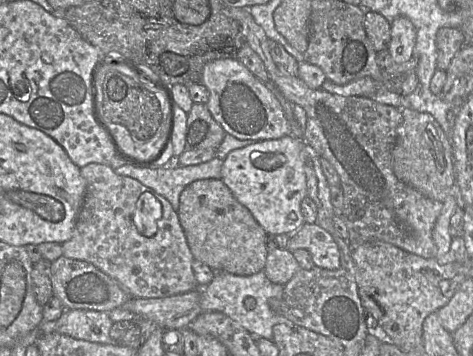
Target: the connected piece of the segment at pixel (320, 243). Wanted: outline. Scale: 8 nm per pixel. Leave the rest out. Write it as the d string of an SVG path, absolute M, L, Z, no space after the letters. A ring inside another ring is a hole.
M304 223L288 243L287 250L307 250L315 266L336 270L340 267L340 252L333 237L316 223Z

